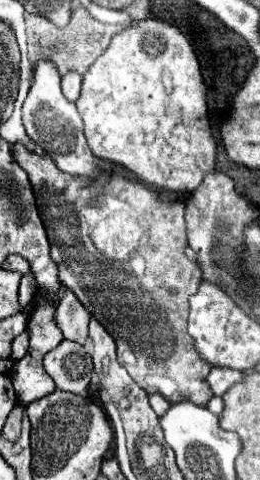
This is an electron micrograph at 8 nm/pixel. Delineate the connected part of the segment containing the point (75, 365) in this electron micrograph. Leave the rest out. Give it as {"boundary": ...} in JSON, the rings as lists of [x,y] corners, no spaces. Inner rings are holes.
{"boundary":[[[63,340],[45,356],[45,370],[55,380],[57,390],[79,394],[89,386],[93,362],[81,344]]]}

